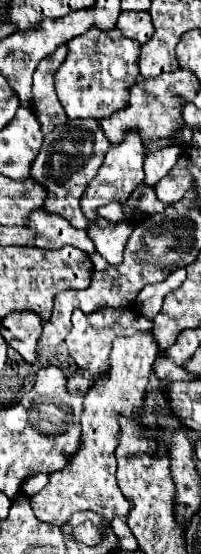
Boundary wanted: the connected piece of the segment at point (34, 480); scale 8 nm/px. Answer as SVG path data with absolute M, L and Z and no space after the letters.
M39 472L36 474L32 474L25 480L22 489L28 496L32 497L41 489L43 489L48 481L49 475L46 473Z

